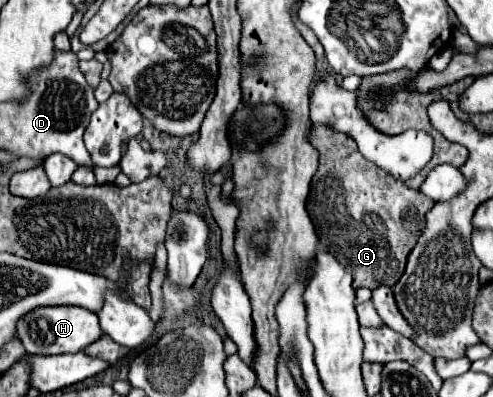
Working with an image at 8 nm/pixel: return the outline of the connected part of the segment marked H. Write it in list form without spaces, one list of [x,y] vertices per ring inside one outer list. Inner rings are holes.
[[[38,306],[18,320],[18,338],[28,354],[76,354],[102,336],[98,316],[80,306]]]

